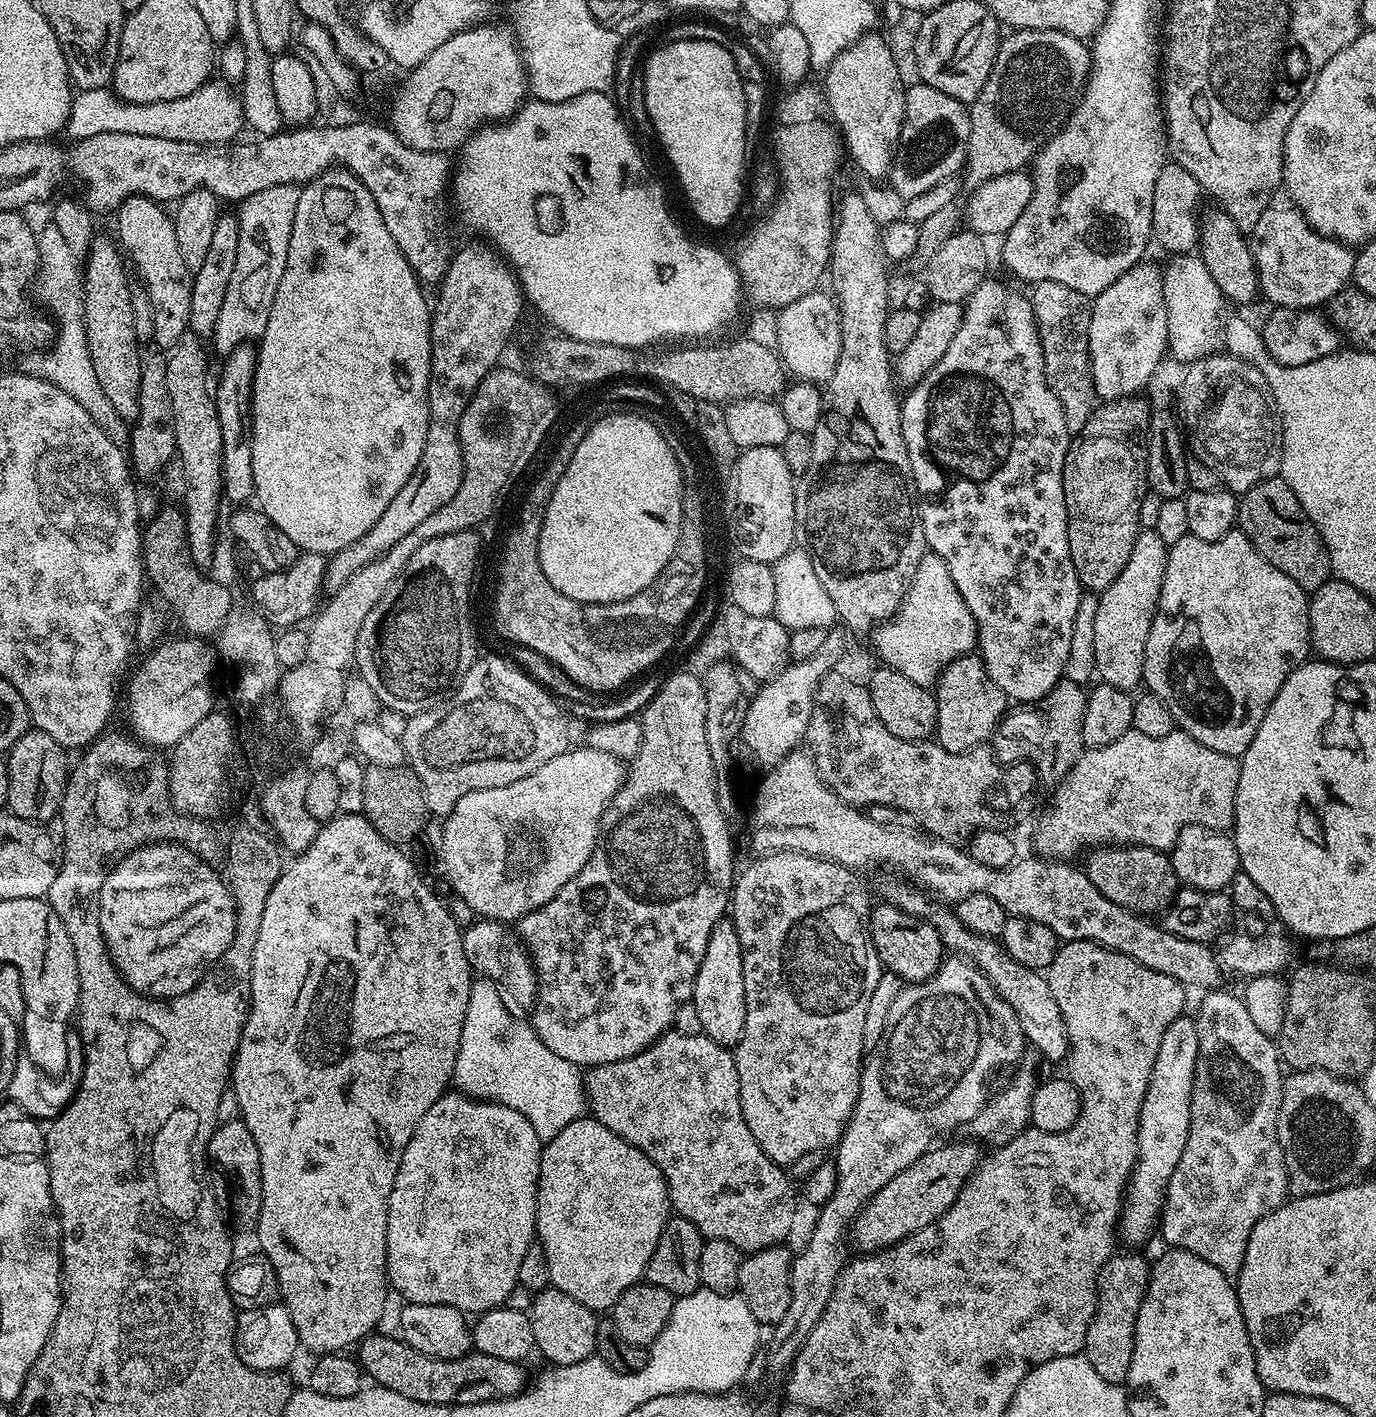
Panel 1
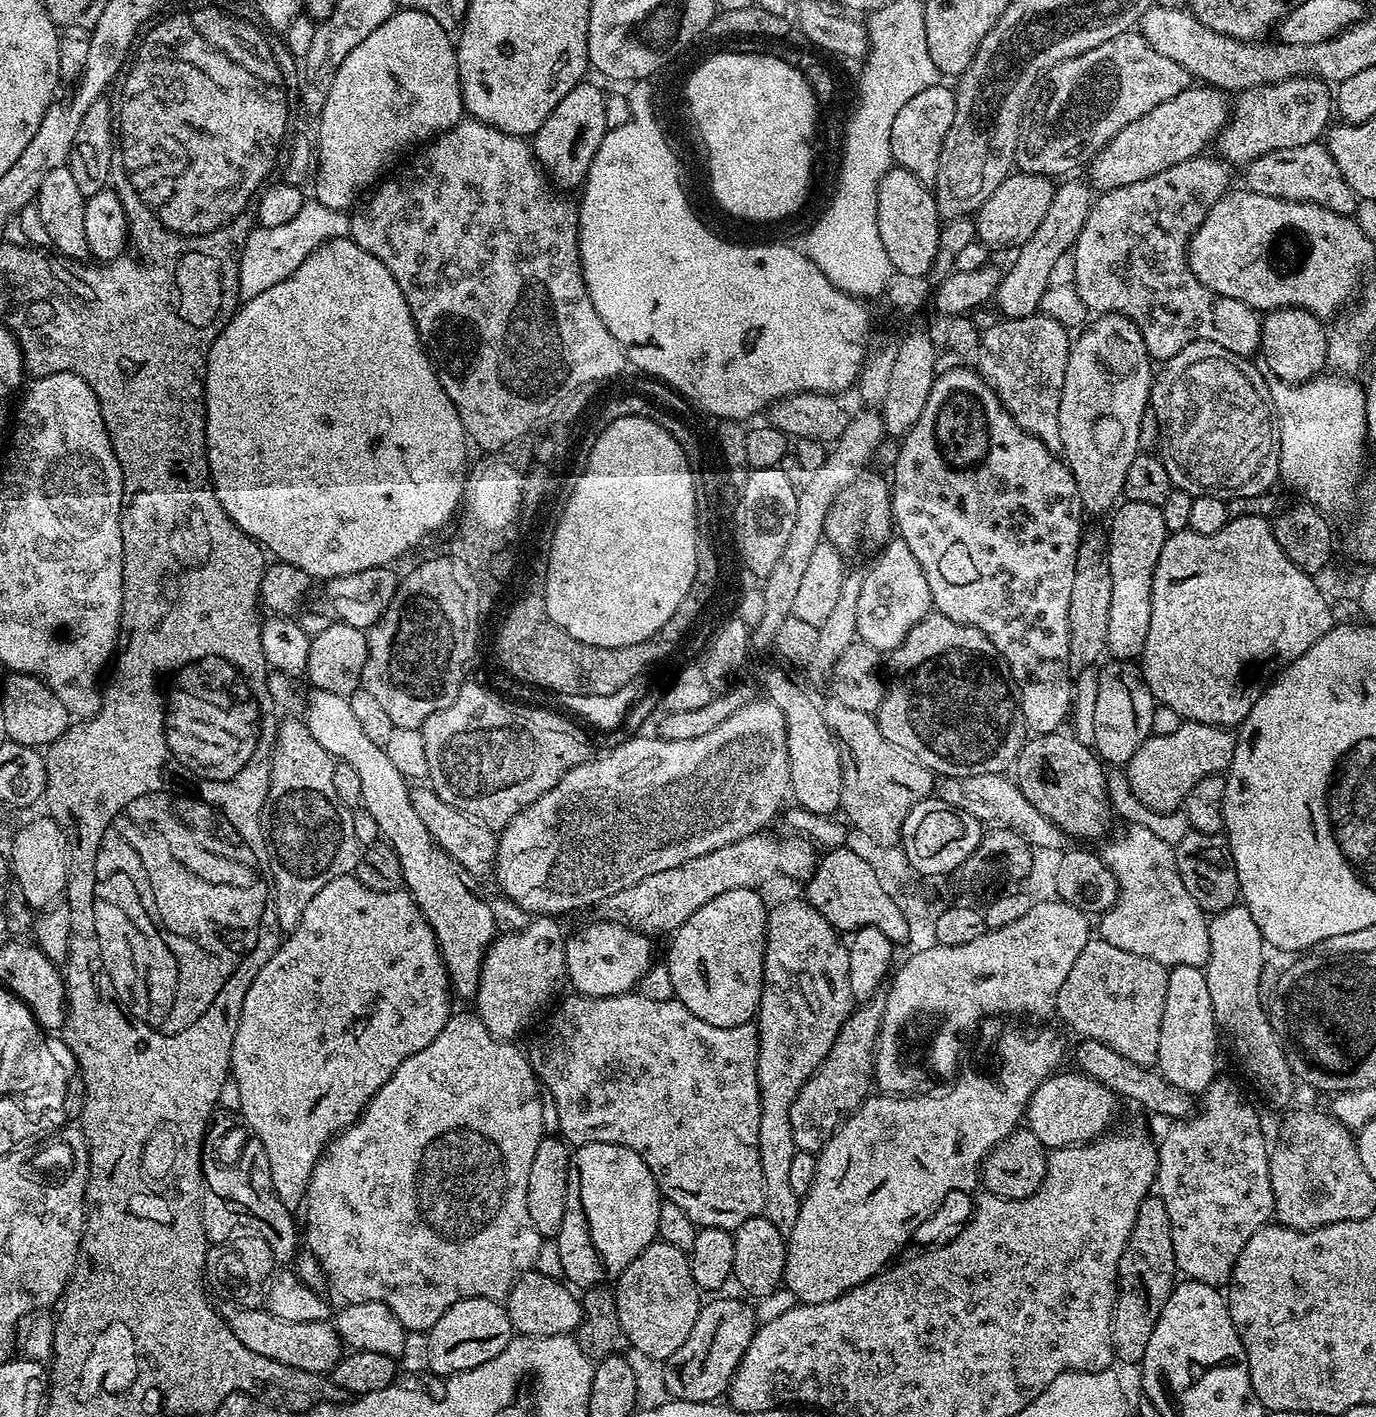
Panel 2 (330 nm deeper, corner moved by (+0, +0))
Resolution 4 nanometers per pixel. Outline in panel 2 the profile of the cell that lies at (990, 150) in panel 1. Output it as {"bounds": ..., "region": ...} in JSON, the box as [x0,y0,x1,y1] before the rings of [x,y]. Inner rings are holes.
{"bounds":[1015,30,1193,178],"region":[[[1136,30],[1118,34],[1102,42],[1102,46],[1094,46],[1094,50],[1086,50],[1074,58],[1066,58],[1044,73],[1031,90],[1020,118],[1015,167],[1030,176],[1049,178],[1075,173],[1072,171],[1079,164],[1087,165],[1114,138],[1114,134],[1121,132],[1130,122],[1142,118],[1142,114],[1150,114],[1154,106],[1189,88],[1193,80],[1187,68],[1178,66],[1178,62],[1170,62],[1170,58],[1162,58],[1162,54],[1146,43]]]}

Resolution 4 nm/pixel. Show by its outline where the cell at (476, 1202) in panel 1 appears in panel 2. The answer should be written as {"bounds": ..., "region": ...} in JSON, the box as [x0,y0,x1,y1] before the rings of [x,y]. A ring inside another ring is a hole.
{"bounds":[306,1011,546,1334],"region":[[[457,1011],[446,1022],[446,1026],[442,1026],[442,1034],[438,1034],[438,1038],[434,1038],[434,1042],[430,1042],[430,1046],[426,1046],[426,1050],[418,1050],[418,1054],[408,1056],[406,1062],[402,1062],[402,1066],[398,1066],[398,1070],[394,1070],[392,1077],[384,1083],[382,1090],[378,1090],[378,1094],[374,1096],[372,1101],[365,1108],[364,1113],[360,1115],[360,1119],[355,1124],[344,1129],[335,1138],[329,1140],[327,1148],[320,1153],[320,1161],[316,1164],[315,1170],[312,1172],[312,1181],[308,1184],[308,1195],[306,1197],[306,1205],[308,1204],[308,1236],[306,1232],[306,1244],[311,1255],[316,1257],[321,1268],[324,1269],[324,1274],[327,1283],[333,1284],[336,1287],[336,1292],[341,1296],[341,1301],[349,1304],[360,1304],[364,1300],[370,1302],[378,1302],[385,1304],[393,1314],[400,1319],[402,1326],[409,1333],[420,1334],[427,1333],[429,1328],[434,1326],[434,1322],[438,1322],[438,1318],[442,1318],[442,1314],[446,1314],[446,1310],[450,1310],[450,1306],[454,1306],[454,1302],[462,1302],[466,1298],[490,1298],[491,1300],[503,1301],[508,1293],[512,1290],[512,1285],[529,1271],[535,1265],[538,1258],[538,1250],[540,1249],[541,1236],[538,1230],[534,1230],[534,1222],[530,1222],[530,1209],[526,1206],[526,1186],[530,1182],[530,1166],[534,1162],[534,1153],[538,1150],[538,1142],[544,1139],[546,1133],[544,1123],[542,1122],[542,1085],[536,1078],[536,1072],[532,1069],[532,1063],[528,1060],[527,1055],[523,1051],[519,1052],[515,1048],[516,1044],[496,1039],[492,1036],[490,1030],[481,1022],[479,1016],[471,1011]]]}

